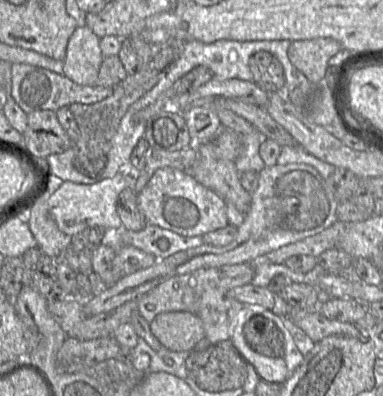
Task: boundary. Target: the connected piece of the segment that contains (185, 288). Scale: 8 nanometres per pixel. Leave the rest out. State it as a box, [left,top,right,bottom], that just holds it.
[136,263,254,344]

